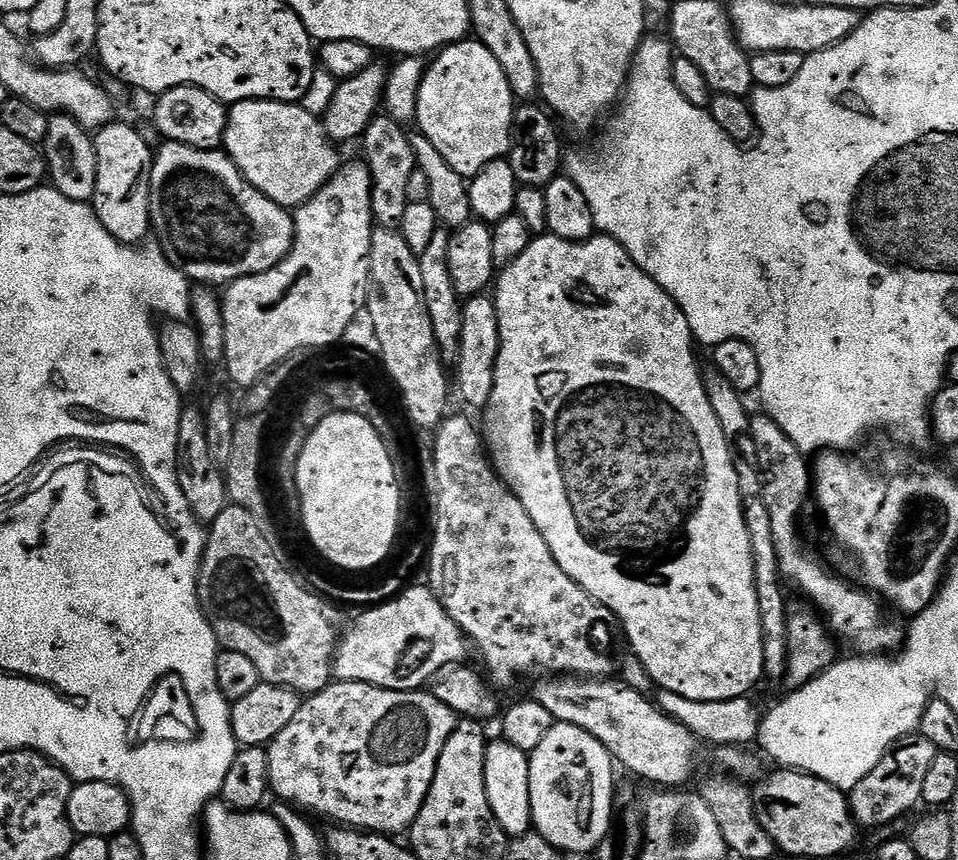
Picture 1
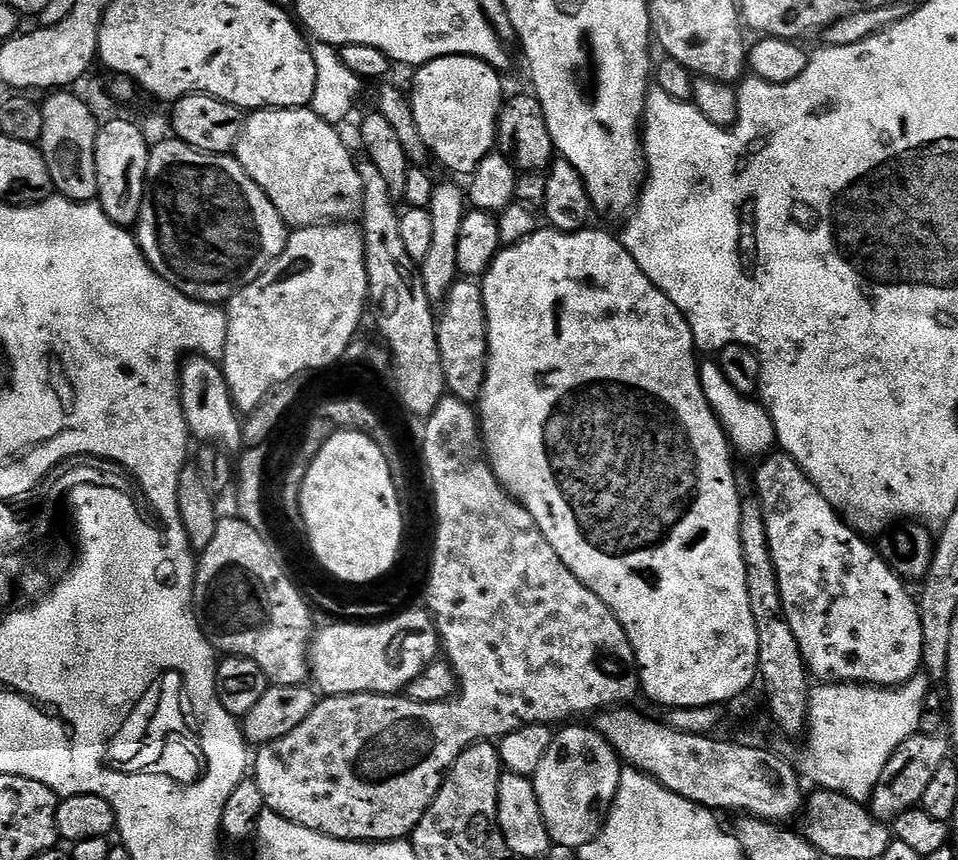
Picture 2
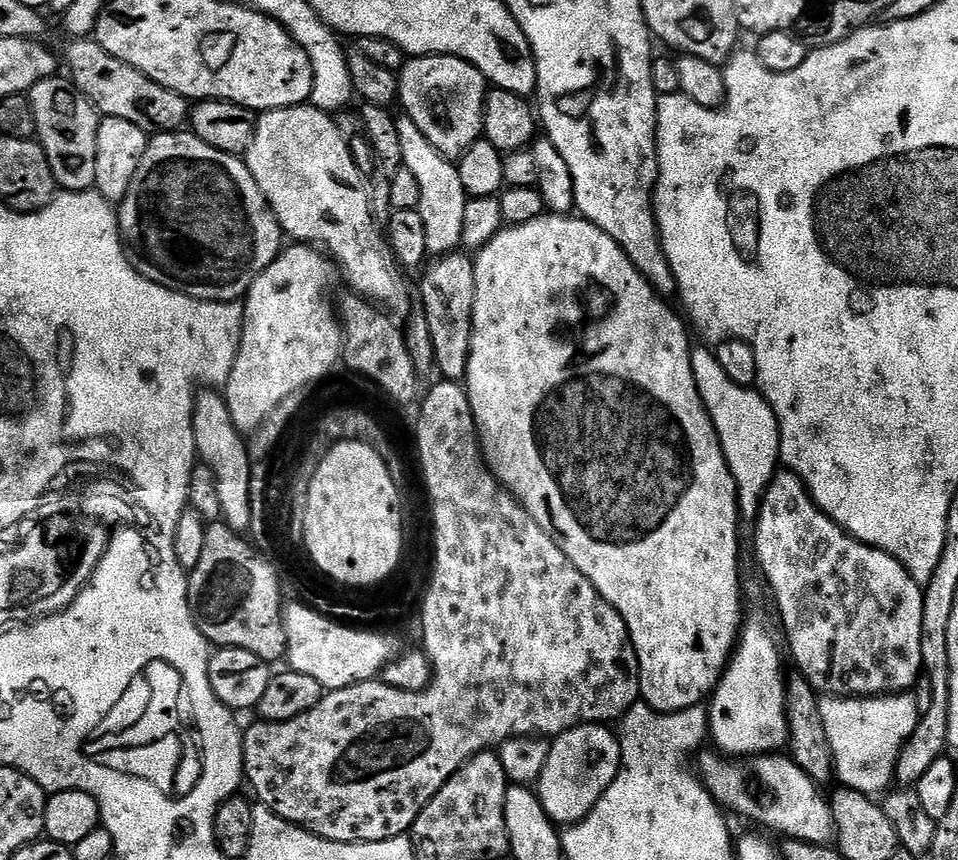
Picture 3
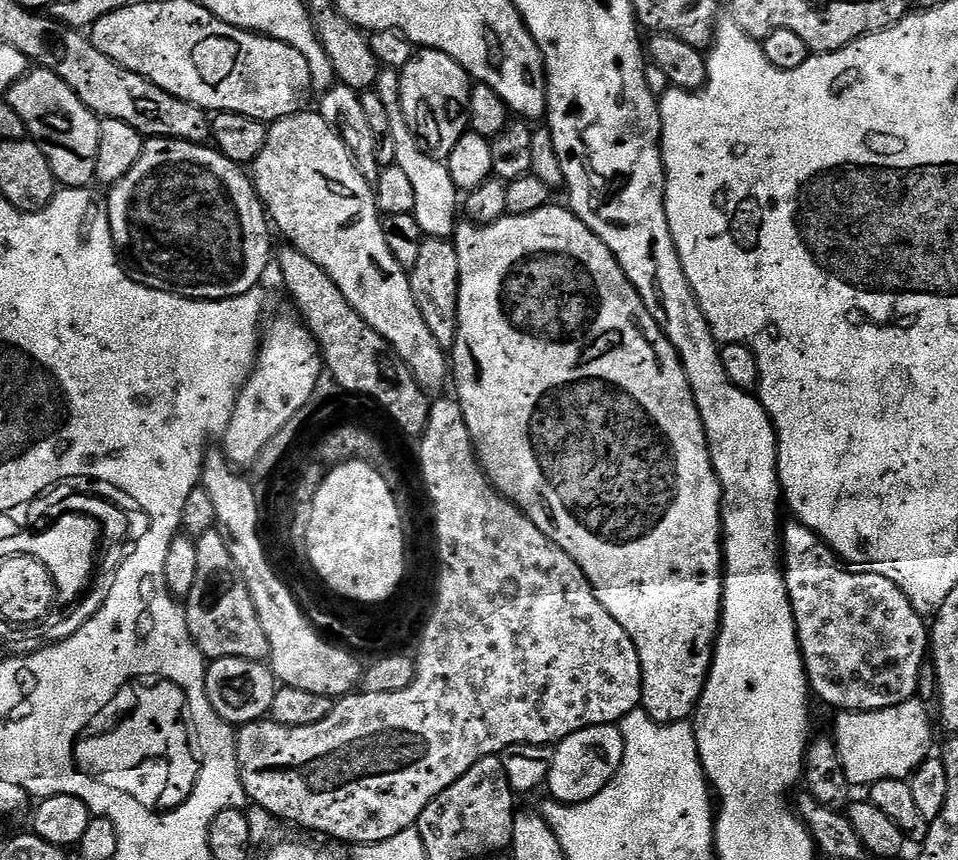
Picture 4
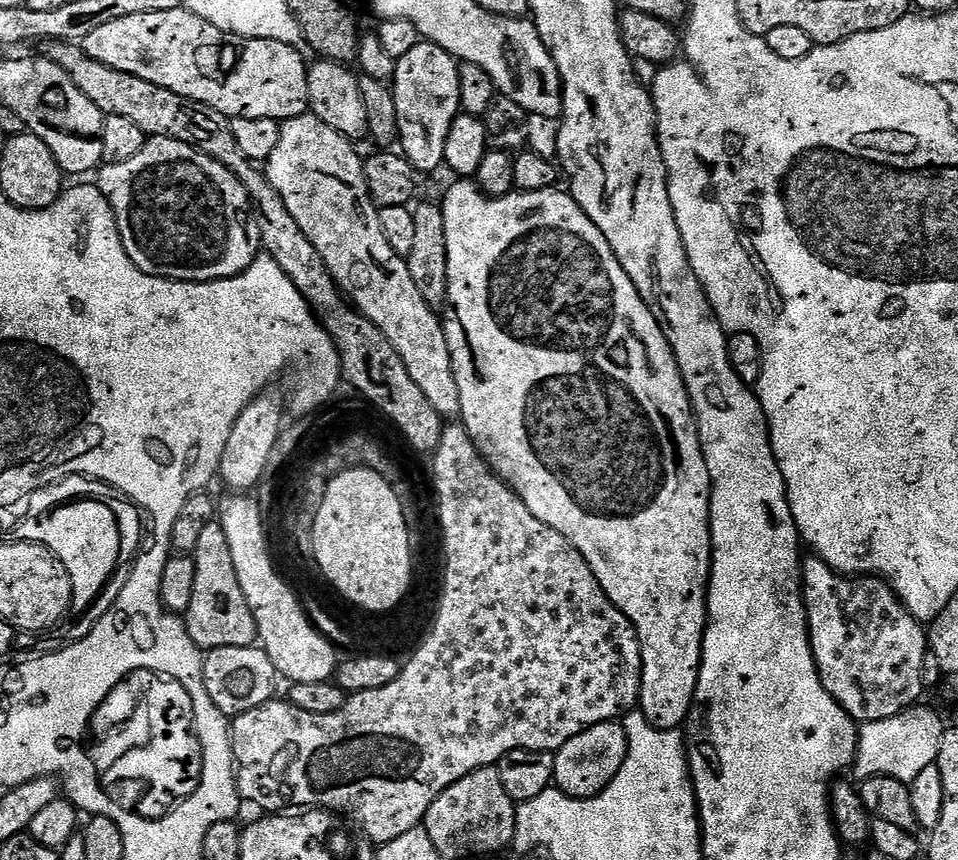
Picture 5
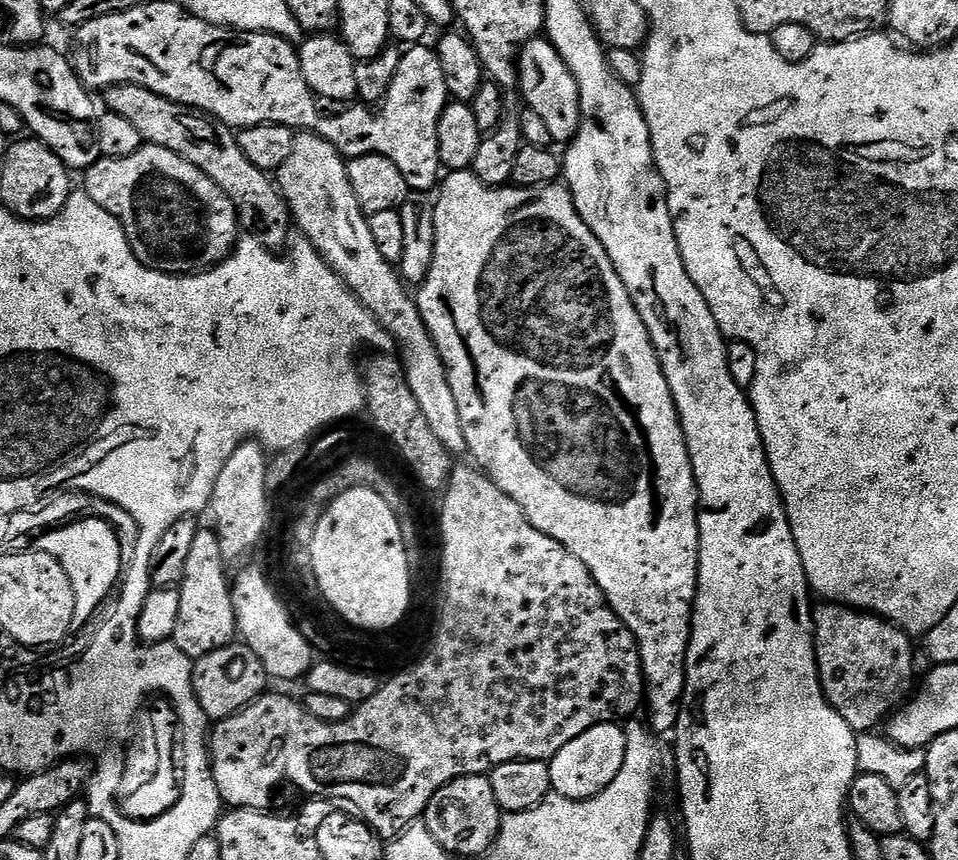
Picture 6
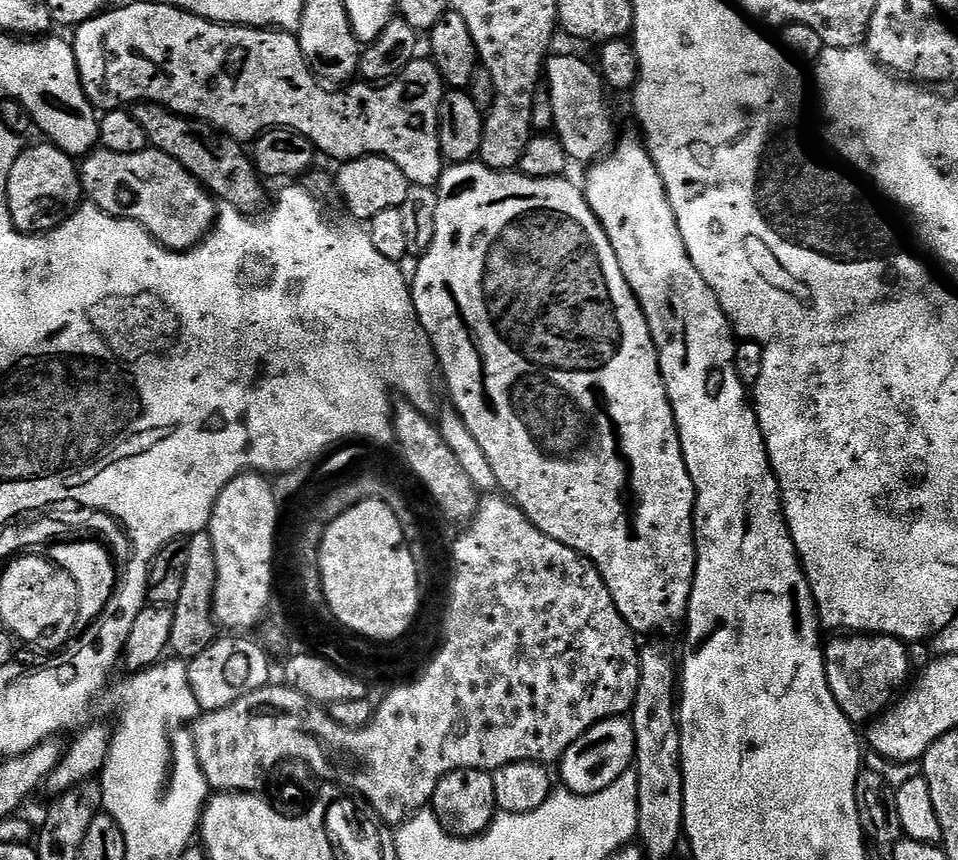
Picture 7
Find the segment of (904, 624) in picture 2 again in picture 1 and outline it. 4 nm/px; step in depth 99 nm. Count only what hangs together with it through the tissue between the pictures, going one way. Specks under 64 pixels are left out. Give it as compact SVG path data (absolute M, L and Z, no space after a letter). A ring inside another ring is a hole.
M766 414L753 415L750 420L750 437L752 436L752 444L756 447L756 456L760 459L760 464L764 467L764 472L768 475L768 481L764 484L764 508L768 511L768 524L772 527L770 531L770 539L776 546L776 557L780 563L781 577L789 585L797 584L800 592L818 609L819 615L826 621L829 629L841 641L845 640L852 648L857 648L860 654L892 654L897 651L904 643L906 635L903 627L899 628L892 620L884 617L886 611L885 605L882 603L881 597L871 593L863 586L851 584L848 580L843 580L840 576L835 576L832 572L827 572L822 565L816 561L816 556L812 552L808 552L806 545L800 541L800 524L796 519L800 516L800 511L804 508L804 503L810 500L810 464L805 453L800 451L798 446L794 446L794 442L790 442L790 438L782 430L782 426L778 426L778 422L771 420Z

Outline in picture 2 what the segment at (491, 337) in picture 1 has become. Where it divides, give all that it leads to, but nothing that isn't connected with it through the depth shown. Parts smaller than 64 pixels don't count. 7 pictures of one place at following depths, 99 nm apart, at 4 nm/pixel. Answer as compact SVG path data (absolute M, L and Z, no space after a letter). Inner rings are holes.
M472 278L457 279L448 292L443 308L444 313L440 312L438 316L436 332L445 386L451 395L462 402L475 405L484 390L484 375L488 365L488 327L483 287Z

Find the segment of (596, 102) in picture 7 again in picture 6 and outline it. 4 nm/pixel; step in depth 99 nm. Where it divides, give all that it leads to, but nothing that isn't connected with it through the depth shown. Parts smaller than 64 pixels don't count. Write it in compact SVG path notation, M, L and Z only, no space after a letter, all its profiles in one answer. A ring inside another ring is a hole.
M546 38L529 40L518 61L518 86L524 94L527 107L539 114L550 130L553 141L567 146L580 129L580 90L570 66L562 62L562 54Z

